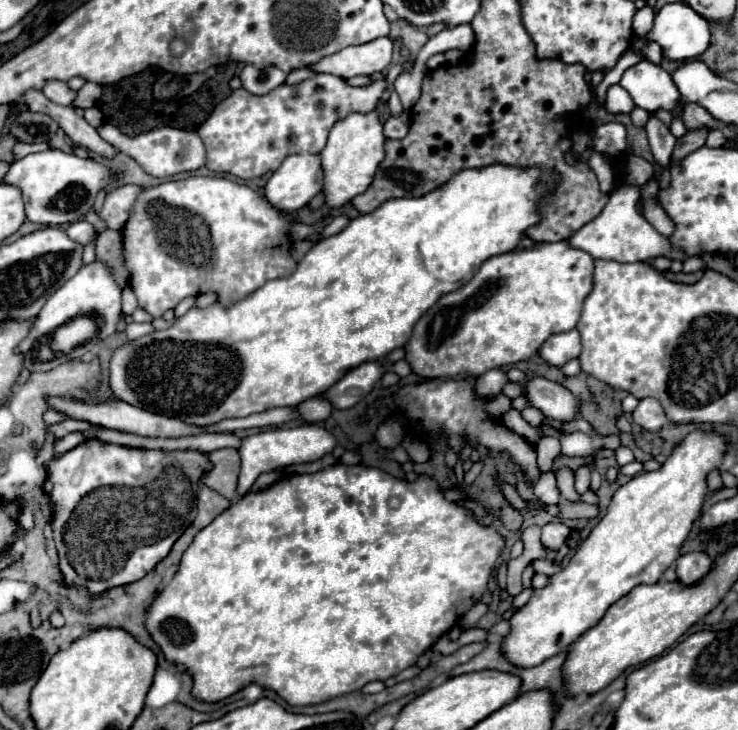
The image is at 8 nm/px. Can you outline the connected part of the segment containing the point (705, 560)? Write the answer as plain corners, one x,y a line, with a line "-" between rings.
690,551
682,557
678,557
678,561
676,561
678,579
684,585
700,583
710,571
712,571
712,559
708,555
702,555
700,551

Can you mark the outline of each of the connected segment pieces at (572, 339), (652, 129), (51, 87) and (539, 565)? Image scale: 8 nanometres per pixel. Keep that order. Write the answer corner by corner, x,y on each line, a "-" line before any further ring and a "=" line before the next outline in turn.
576,329
556,333
550,339
546,339
546,343
540,347
540,355
550,365
556,365
556,367
566,365
570,359
576,359
580,351
582,351
582,343
=
650,115
650,119
648,119
644,129
648,133
648,141
650,141
650,149
652,149
652,155
654,155
654,163
658,167
668,167
672,149
676,145
676,137
670,133
670,129
656,115
=
50,81
50,83
42,89
42,93
44,93
50,101
54,101
54,103
58,103
58,105
64,105
64,107
70,107
70,105
74,103
74,99
76,99
76,91
72,91
64,81
=
538,559
532,562
532,566
536,573
542,573
545,575
553,575
562,569
562,564
557,562
555,559

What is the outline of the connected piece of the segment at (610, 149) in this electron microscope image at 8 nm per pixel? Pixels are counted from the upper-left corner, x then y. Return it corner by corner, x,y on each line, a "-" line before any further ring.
604,123
594,131
594,149
598,153
618,155
626,149
626,129
622,123

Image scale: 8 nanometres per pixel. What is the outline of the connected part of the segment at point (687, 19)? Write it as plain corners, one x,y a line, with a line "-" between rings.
668,3
668,5
664,5
656,13
652,29
642,39
658,43
662,47
664,59
670,59
670,61
696,59
696,57
700,57
708,49
708,43
710,43
710,25
688,3

